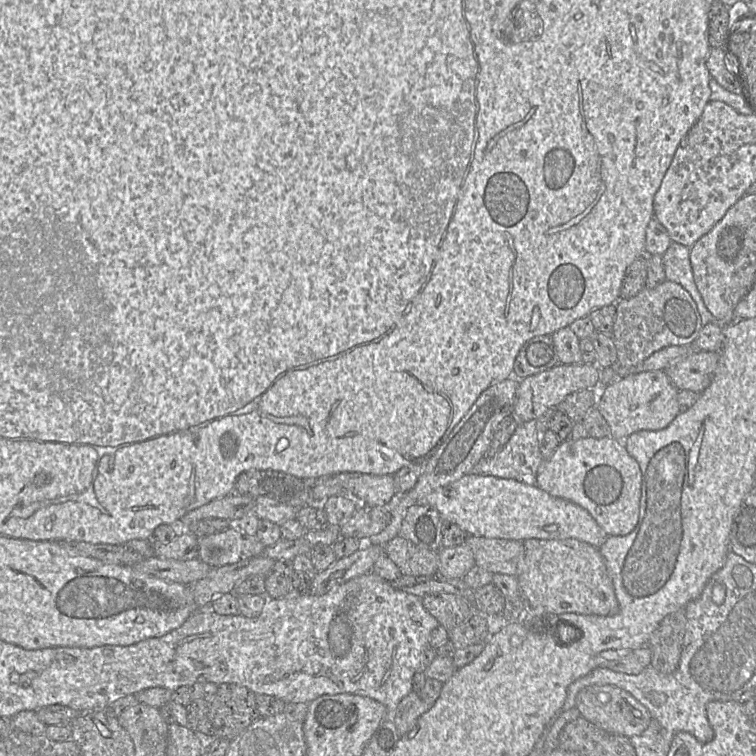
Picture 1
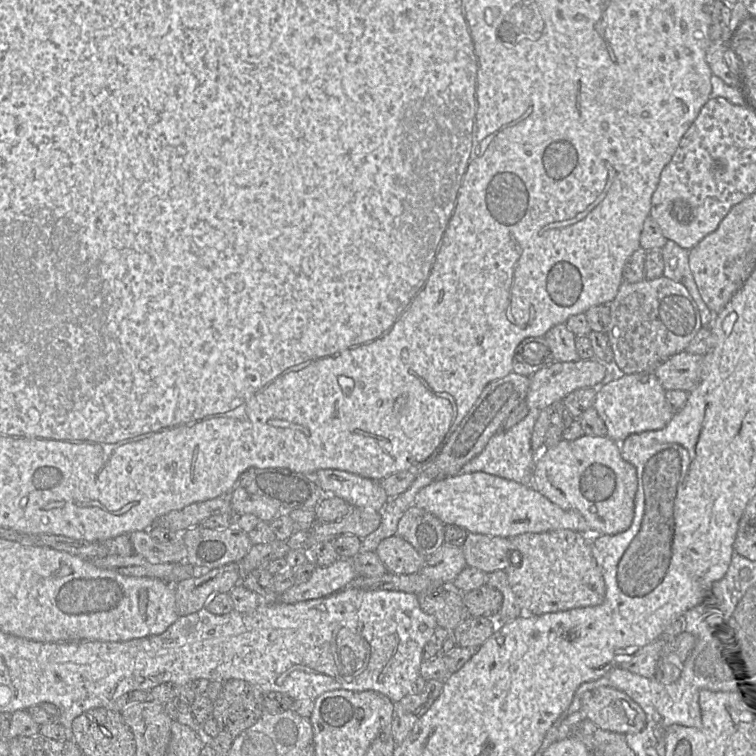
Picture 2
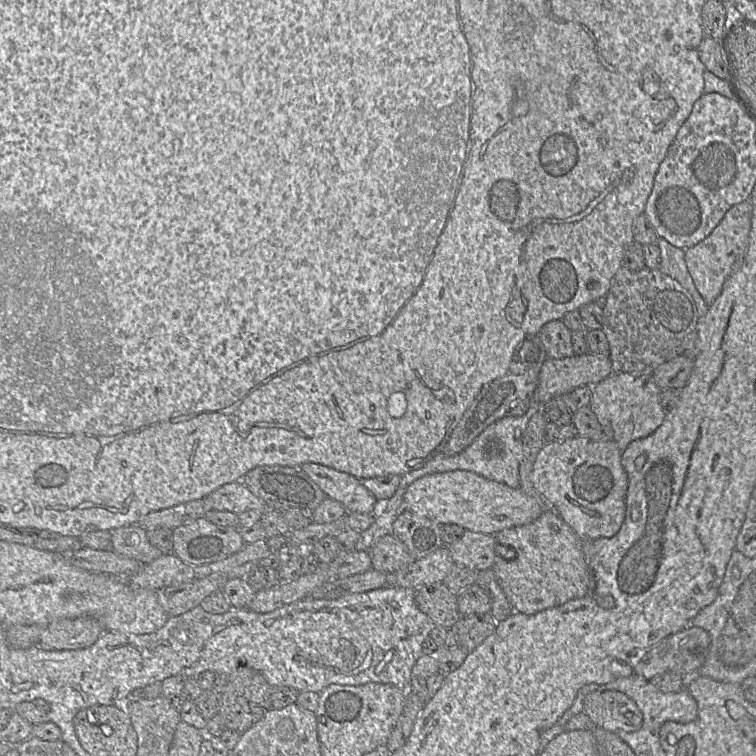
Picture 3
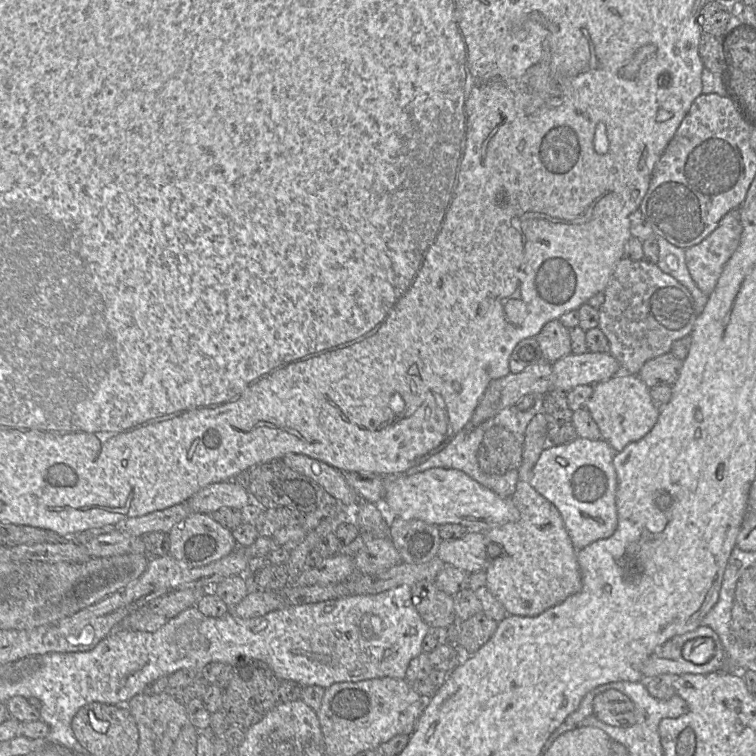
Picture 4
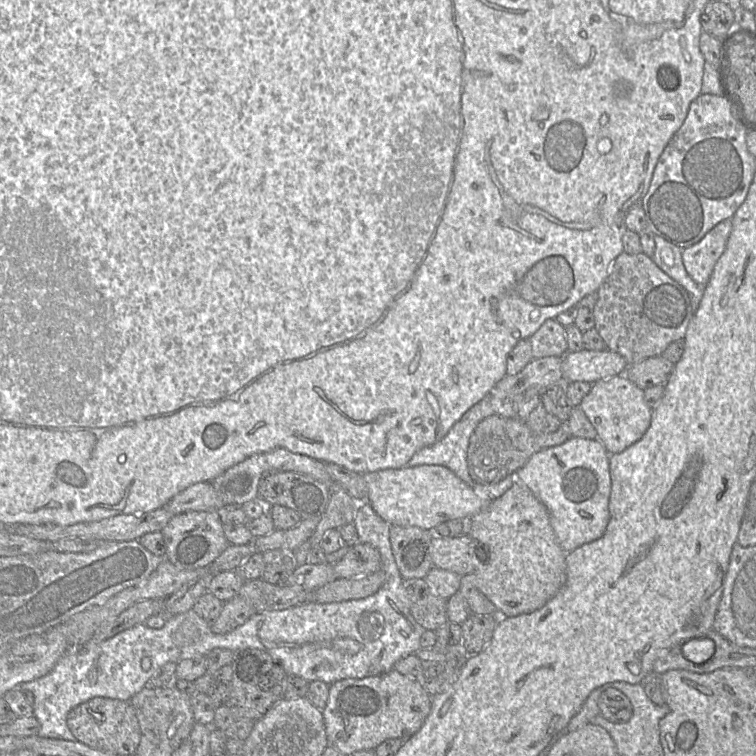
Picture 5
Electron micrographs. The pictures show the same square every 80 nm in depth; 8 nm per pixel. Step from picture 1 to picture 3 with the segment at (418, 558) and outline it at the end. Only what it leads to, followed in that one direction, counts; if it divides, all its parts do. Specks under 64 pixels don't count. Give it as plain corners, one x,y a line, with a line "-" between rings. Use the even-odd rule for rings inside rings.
392,534
378,539
367,552
372,569
386,574
402,570
415,561
406,545

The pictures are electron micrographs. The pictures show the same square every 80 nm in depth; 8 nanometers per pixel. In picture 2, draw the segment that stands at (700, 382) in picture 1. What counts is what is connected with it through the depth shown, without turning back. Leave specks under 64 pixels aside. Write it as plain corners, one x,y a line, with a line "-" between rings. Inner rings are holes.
686,350
670,357
653,371
662,387
668,390
692,391
700,381
702,356

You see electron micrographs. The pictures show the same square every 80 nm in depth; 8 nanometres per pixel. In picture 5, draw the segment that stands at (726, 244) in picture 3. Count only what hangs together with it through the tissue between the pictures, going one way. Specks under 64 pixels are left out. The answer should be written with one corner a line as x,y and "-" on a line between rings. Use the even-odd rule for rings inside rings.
732,220
718,223
696,244
682,250
682,260
688,275
699,285
705,286
716,262
723,254
732,230

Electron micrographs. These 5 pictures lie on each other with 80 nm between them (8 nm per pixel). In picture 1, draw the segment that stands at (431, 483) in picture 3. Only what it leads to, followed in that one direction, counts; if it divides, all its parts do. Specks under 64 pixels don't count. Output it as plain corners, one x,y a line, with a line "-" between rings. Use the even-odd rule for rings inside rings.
467,474
428,494
424,504
436,508
445,523
458,525
469,536
520,541
575,538
597,549
607,538
594,518
579,505
555,498
537,485
492,475

